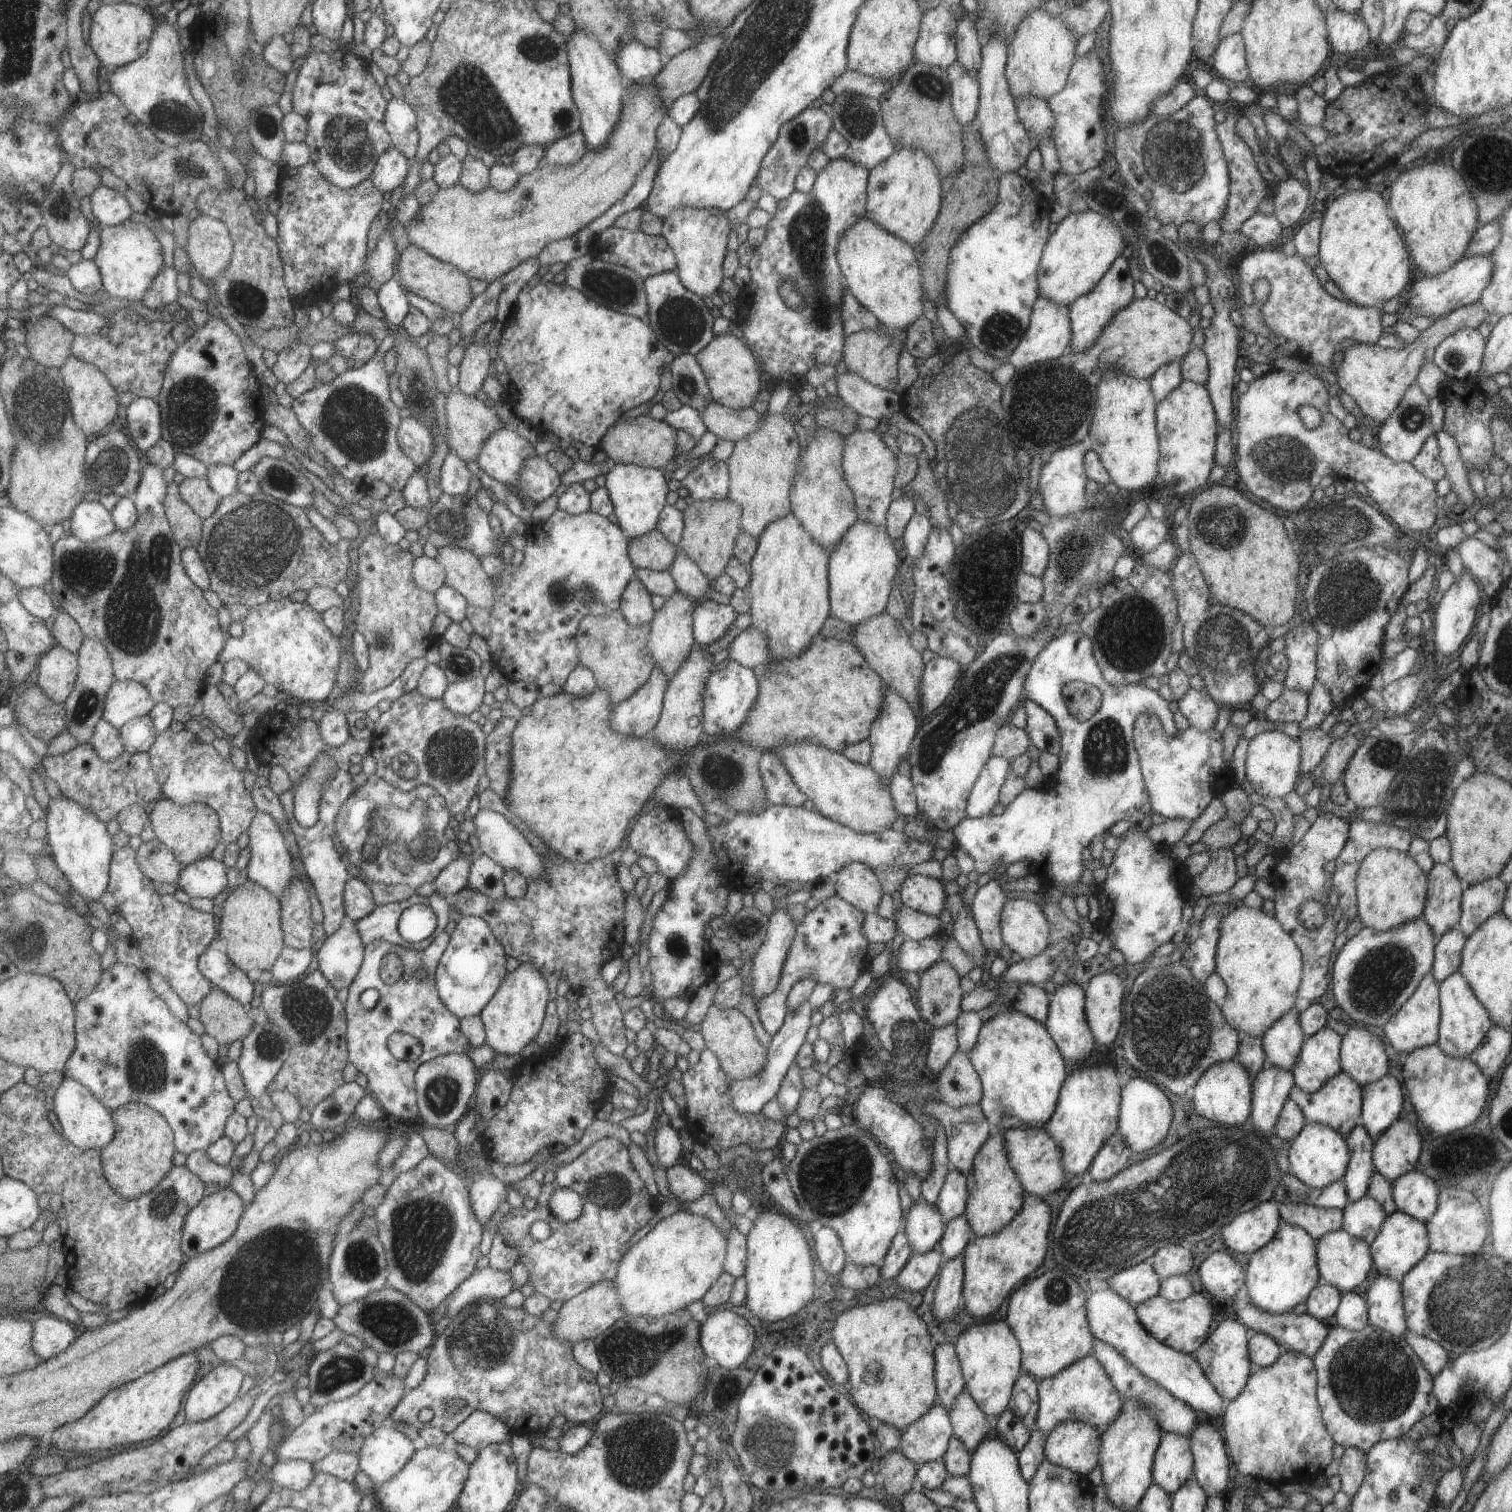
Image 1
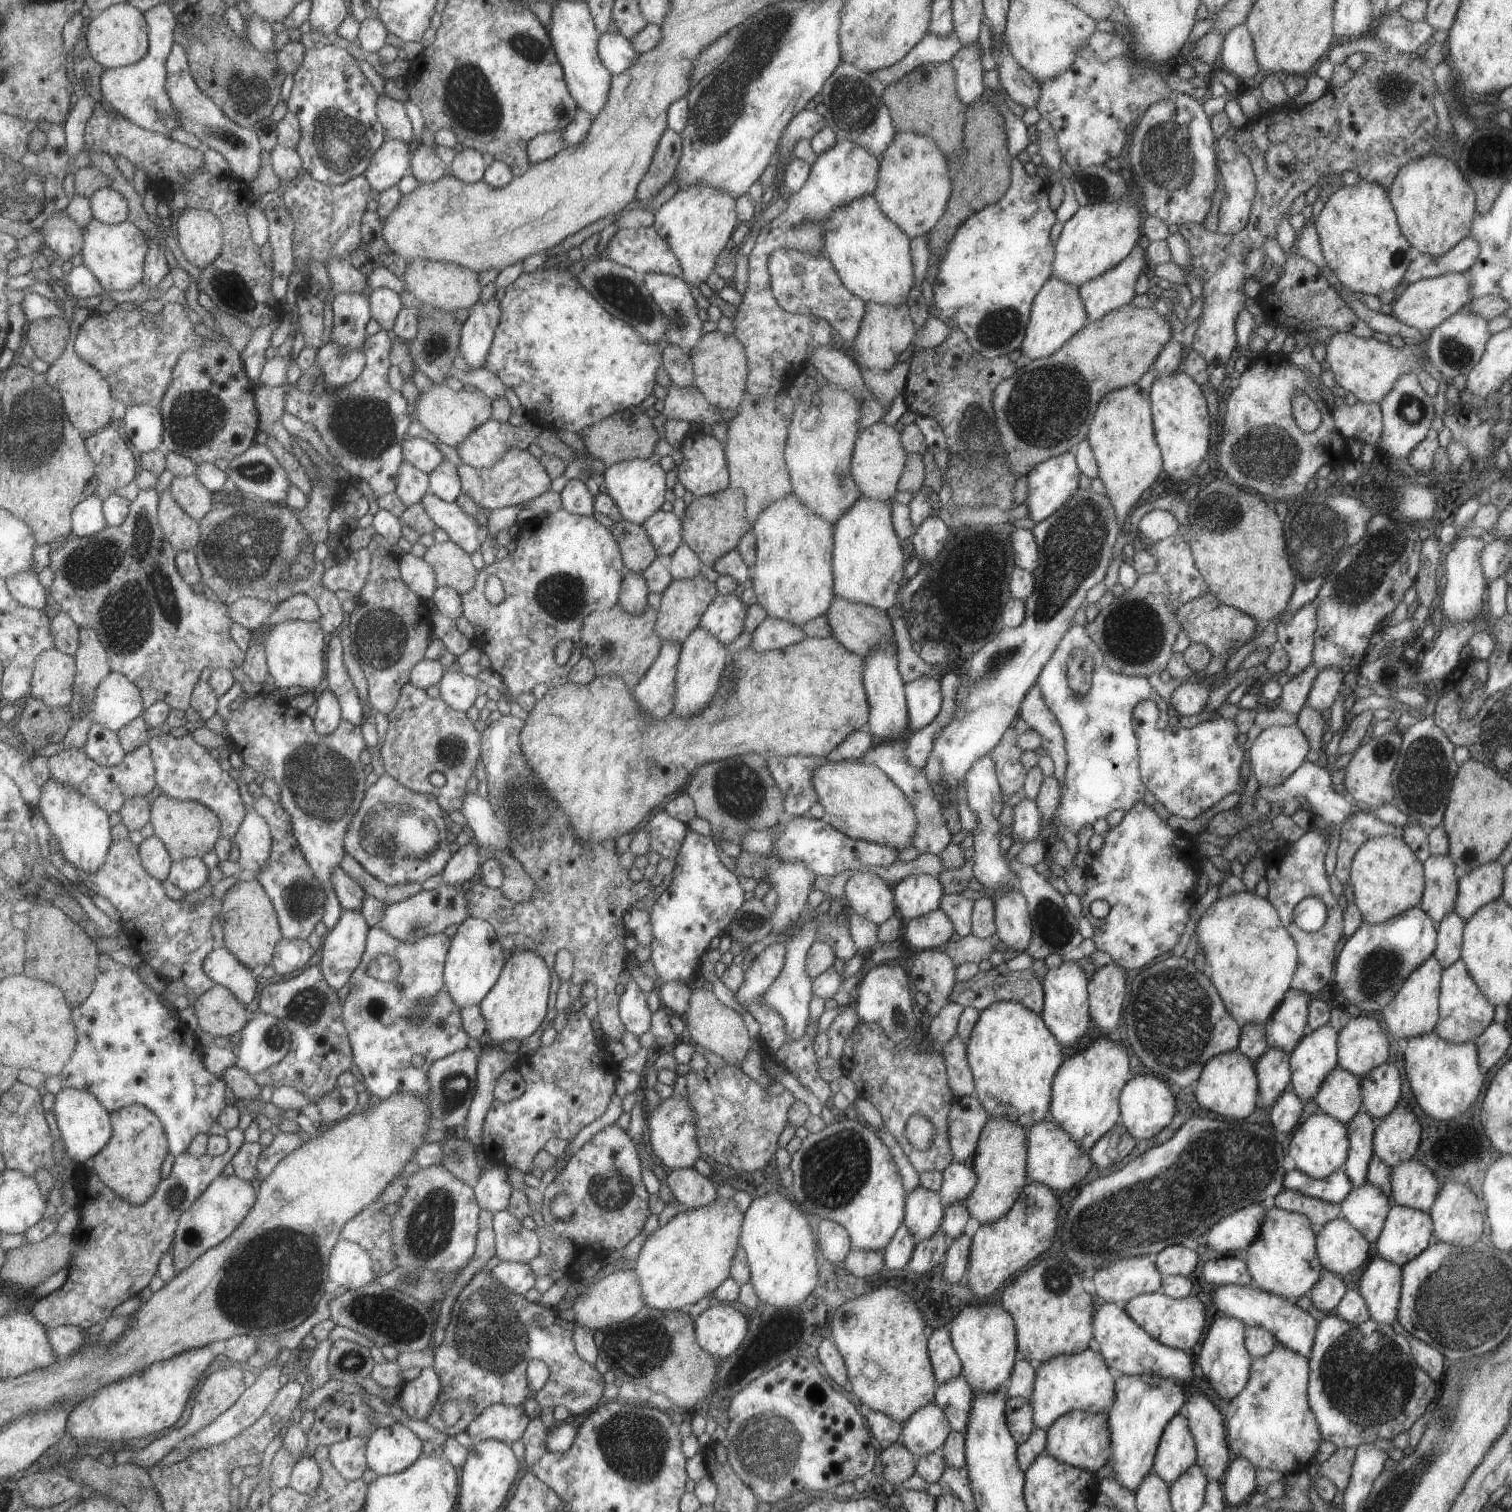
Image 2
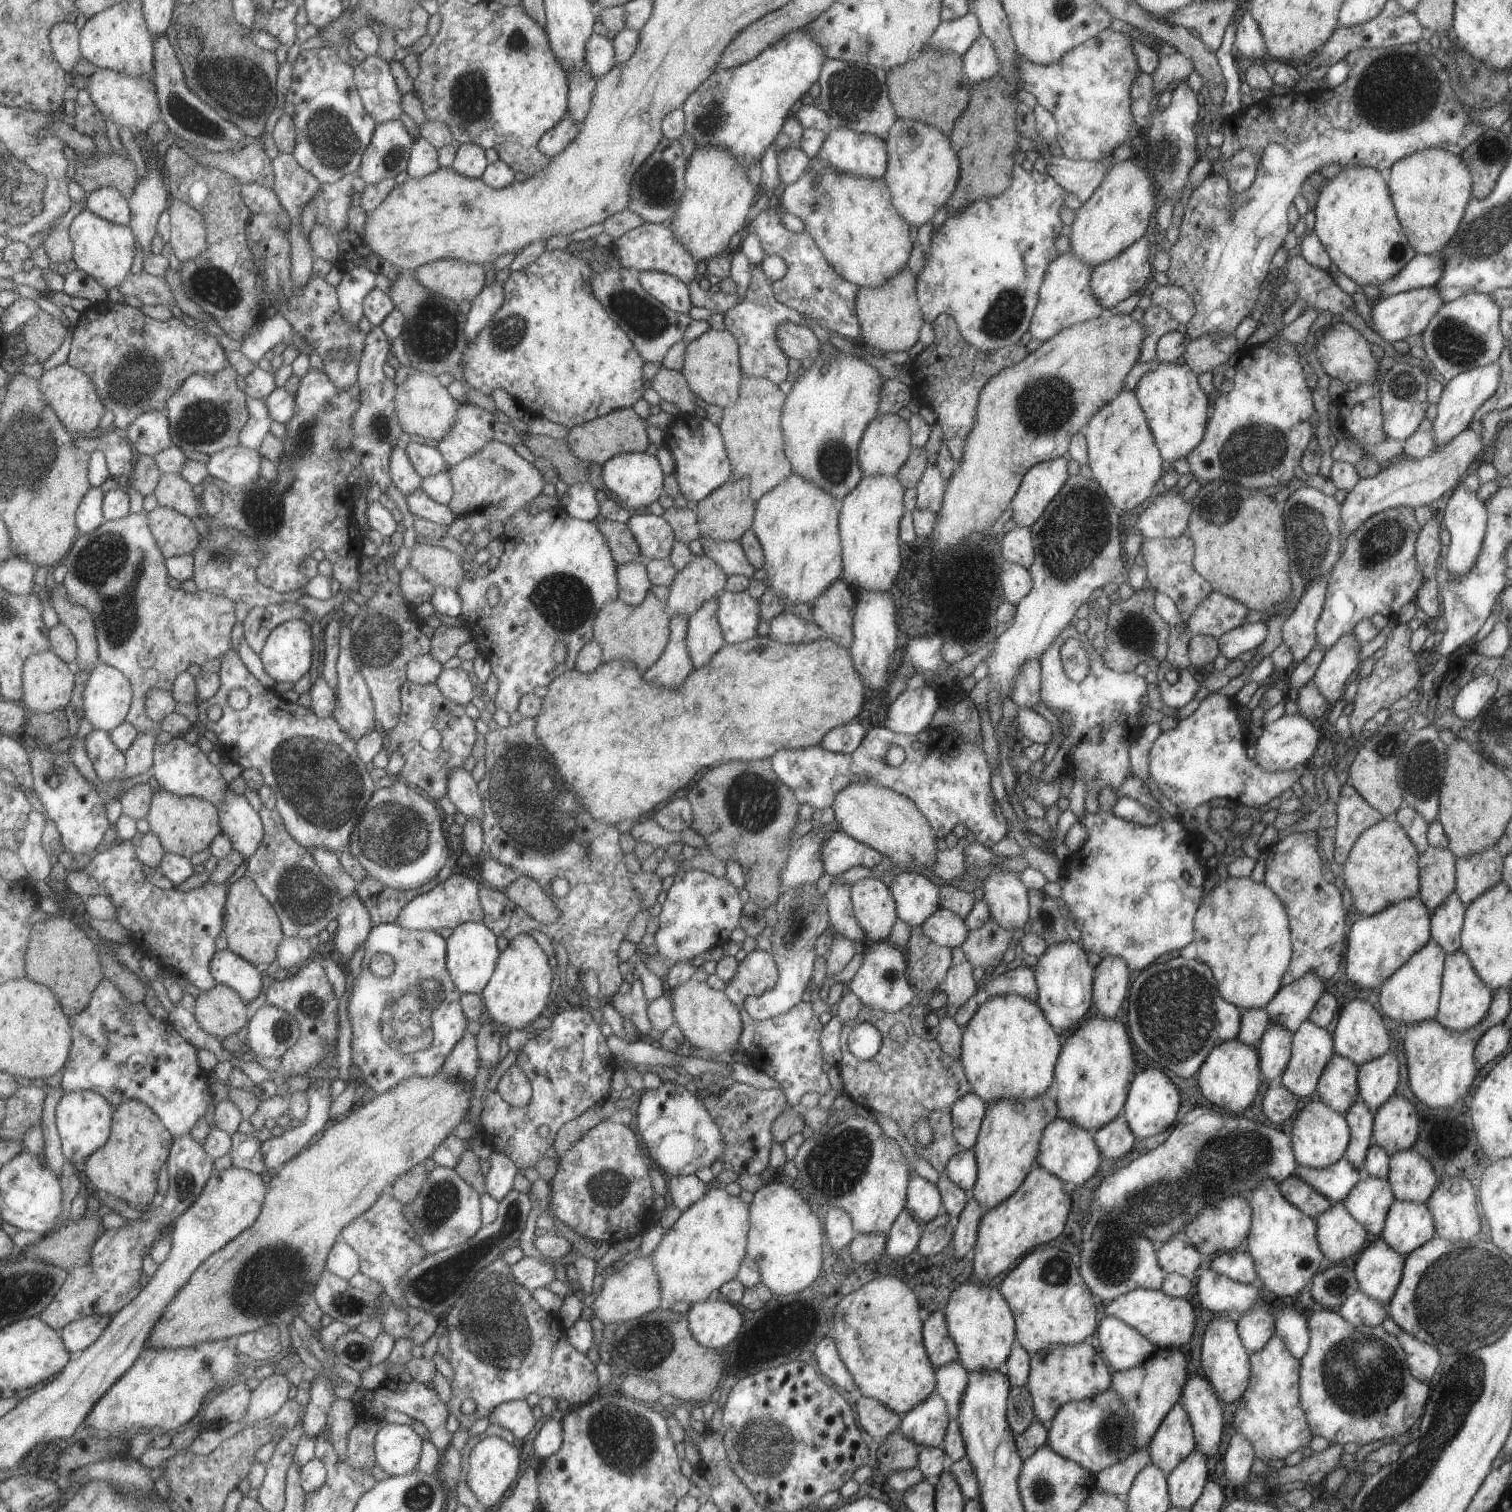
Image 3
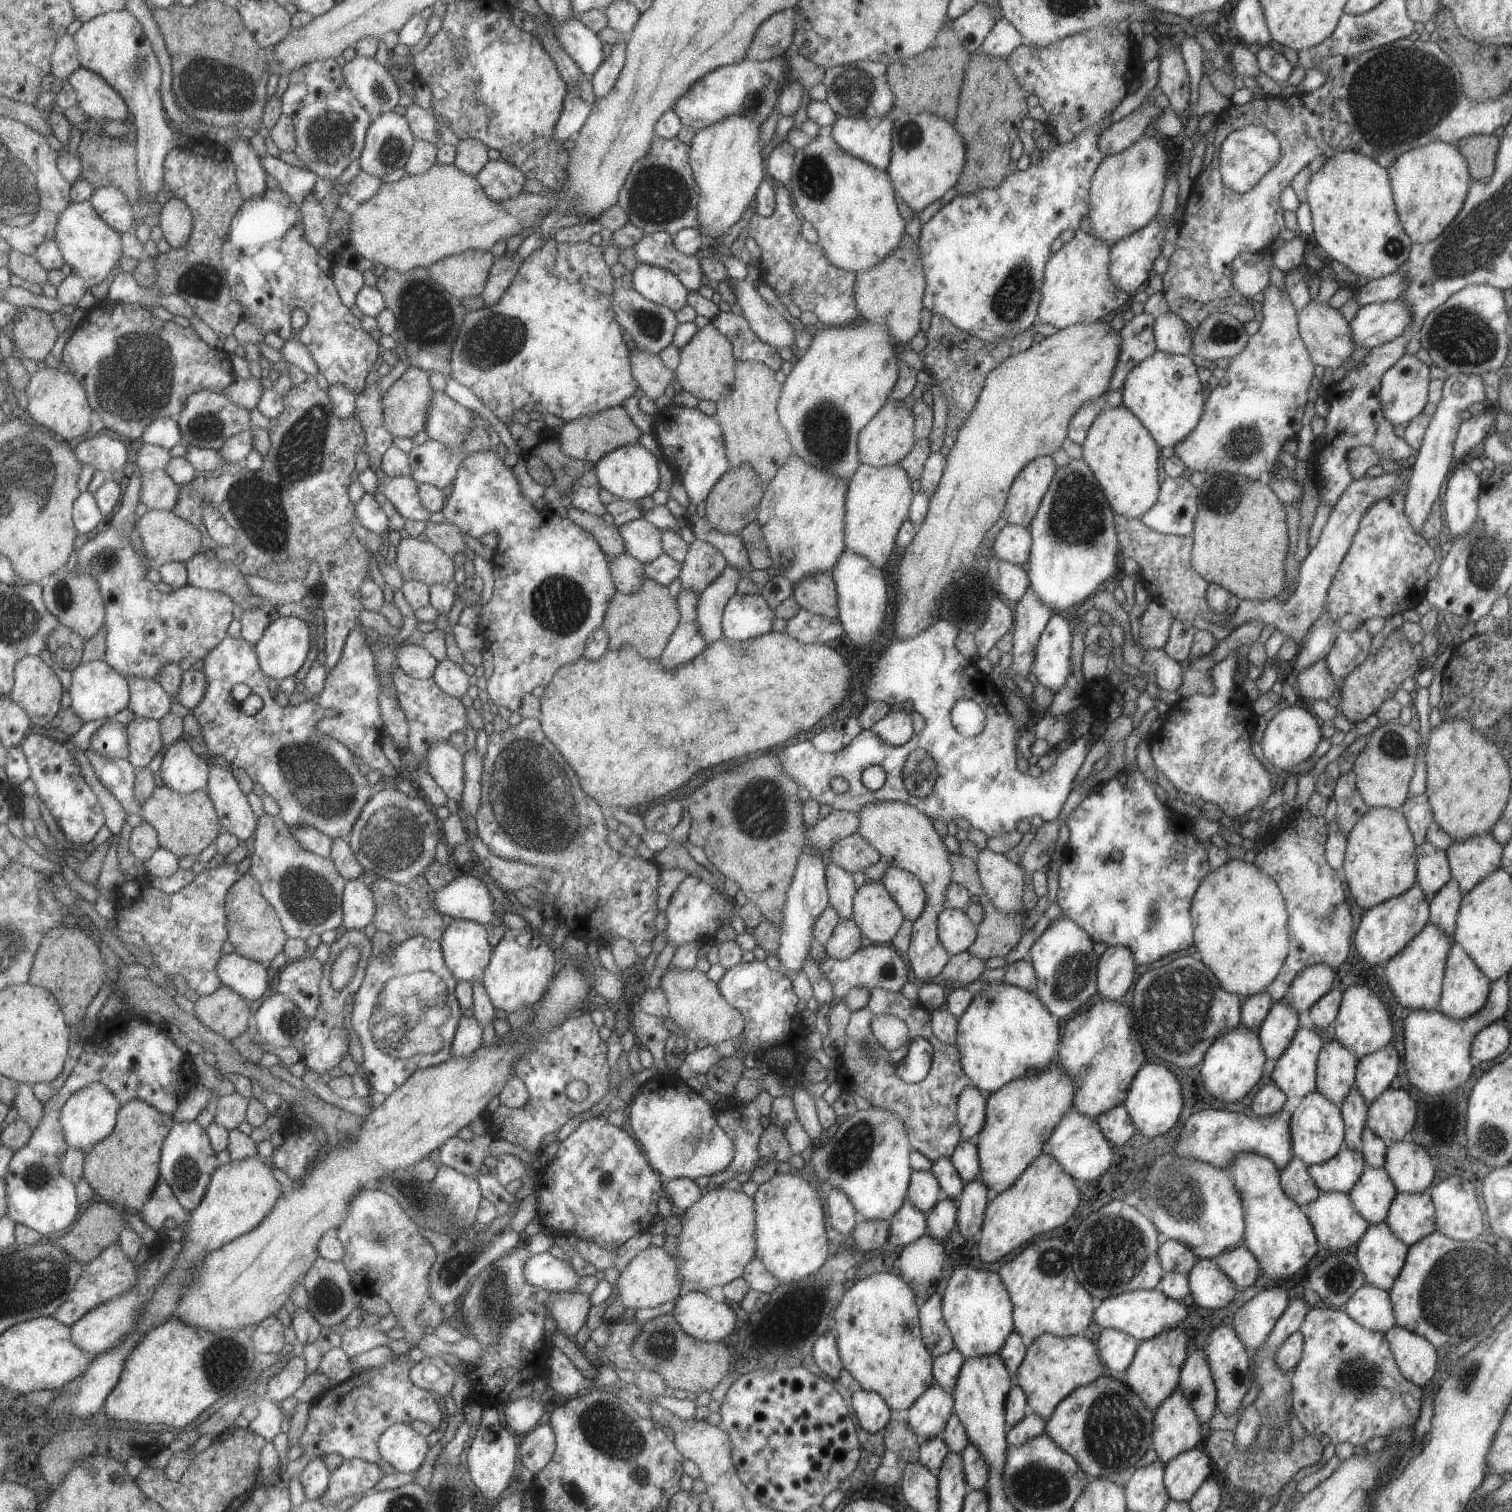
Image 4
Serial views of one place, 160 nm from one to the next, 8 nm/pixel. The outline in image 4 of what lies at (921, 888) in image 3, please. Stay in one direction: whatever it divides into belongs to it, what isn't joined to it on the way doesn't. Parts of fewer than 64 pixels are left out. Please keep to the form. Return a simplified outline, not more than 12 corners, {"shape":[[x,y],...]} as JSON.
{"shape":[[888,865],[880,881],[913,922],[926,899],[917,878]]}

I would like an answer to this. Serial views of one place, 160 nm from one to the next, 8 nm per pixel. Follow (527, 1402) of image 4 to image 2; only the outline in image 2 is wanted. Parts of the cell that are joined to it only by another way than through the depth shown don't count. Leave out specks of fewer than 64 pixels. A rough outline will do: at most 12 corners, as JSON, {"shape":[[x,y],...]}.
{"shape":[[492,1404],[472,1420],[469,1443],[521,1438],[521,1405]]}

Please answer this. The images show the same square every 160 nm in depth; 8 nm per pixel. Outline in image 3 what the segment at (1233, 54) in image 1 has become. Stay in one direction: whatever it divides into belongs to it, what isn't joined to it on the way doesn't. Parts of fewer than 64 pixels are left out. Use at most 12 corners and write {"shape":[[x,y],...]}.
{"shape":[[1249,11],[1236,26],[1233,49],[1251,61],[1267,58]]}

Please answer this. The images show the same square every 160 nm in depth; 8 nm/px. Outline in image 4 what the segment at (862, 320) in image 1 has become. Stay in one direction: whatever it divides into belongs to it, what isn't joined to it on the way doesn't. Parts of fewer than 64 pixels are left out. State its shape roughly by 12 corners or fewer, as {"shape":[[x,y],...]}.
{"shape":[[780,183],[751,209],[758,278],[821,326],[857,320],[856,275],[801,235]]}

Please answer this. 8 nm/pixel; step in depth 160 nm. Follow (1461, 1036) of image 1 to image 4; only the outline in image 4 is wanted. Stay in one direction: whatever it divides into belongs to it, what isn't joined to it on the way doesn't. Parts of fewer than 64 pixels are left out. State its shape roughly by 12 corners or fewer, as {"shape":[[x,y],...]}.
{"shape":[[1453,942],[1439,1012],[1463,1020],[1487,1000],[1490,980]]}

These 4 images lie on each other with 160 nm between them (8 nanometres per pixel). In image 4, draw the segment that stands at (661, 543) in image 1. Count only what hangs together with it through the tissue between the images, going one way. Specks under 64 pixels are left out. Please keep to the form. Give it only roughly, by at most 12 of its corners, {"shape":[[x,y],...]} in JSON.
{"shape":[[567,505],[571,522],[591,533],[609,560],[625,547],[615,524]]}

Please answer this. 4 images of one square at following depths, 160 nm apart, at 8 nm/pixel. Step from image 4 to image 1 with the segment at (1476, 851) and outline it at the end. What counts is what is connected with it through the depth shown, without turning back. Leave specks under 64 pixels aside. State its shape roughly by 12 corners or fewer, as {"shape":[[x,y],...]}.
{"shape":[[1497,876],[1463,886],[1458,927],[1466,938],[1501,910]]}

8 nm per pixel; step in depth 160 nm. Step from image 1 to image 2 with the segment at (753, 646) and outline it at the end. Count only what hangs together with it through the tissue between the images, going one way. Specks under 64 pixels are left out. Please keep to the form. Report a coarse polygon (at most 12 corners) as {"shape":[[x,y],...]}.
{"shape":[[766,616],[752,632],[748,647],[781,650],[797,644],[797,625]]}

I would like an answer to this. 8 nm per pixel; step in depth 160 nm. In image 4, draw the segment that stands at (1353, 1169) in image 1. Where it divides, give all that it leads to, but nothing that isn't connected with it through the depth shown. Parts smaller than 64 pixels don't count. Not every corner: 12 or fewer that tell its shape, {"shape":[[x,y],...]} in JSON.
{"shape":[[1351,1086],[1339,1104],[1344,1144],[1362,1150],[1365,1101]]}

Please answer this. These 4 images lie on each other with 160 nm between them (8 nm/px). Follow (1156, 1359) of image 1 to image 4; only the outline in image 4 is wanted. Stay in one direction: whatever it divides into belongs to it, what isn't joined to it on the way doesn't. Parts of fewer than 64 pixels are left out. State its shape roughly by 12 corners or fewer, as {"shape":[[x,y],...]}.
{"shape":[[1101,1329],[1098,1355],[1115,1376],[1123,1374],[1138,1342],[1129,1334]]}

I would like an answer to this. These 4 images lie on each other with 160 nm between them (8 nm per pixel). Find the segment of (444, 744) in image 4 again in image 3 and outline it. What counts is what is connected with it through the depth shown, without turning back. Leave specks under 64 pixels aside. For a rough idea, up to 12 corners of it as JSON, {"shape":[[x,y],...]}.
{"shape":[[467,770],[447,774],[447,798],[466,818],[481,820],[481,797]]}

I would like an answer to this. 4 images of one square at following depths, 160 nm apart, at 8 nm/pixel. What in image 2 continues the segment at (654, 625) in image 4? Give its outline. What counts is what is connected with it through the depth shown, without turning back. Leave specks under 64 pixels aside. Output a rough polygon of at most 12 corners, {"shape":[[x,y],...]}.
{"shape":[[618,602],[582,620],[578,644],[597,677],[631,690],[659,654],[651,605]]}

